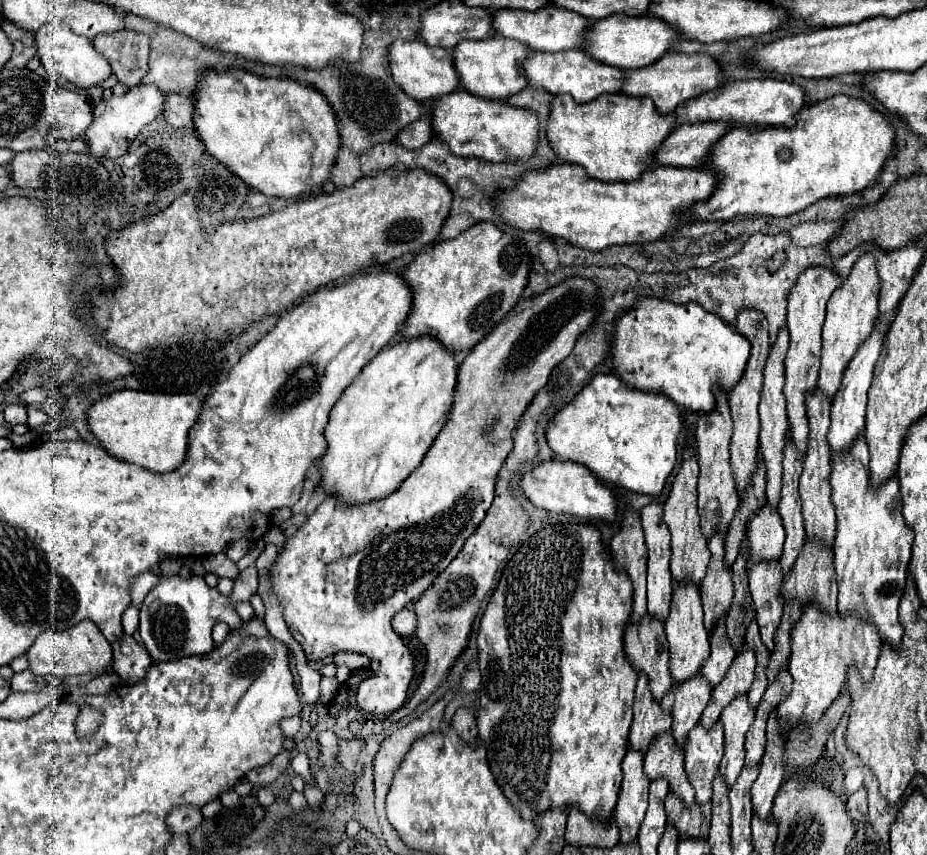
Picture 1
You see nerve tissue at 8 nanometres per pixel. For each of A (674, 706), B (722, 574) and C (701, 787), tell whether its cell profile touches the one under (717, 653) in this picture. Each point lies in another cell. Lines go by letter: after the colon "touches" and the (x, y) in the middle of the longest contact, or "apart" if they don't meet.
A: touches (706, 679)
B: touches (716, 621)
C: apart

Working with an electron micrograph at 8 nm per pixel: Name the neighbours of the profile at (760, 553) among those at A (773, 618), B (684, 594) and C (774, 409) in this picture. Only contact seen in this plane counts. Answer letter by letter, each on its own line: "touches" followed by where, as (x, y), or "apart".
A: touches (763, 560)
B: apart
C: touches (771, 503)

